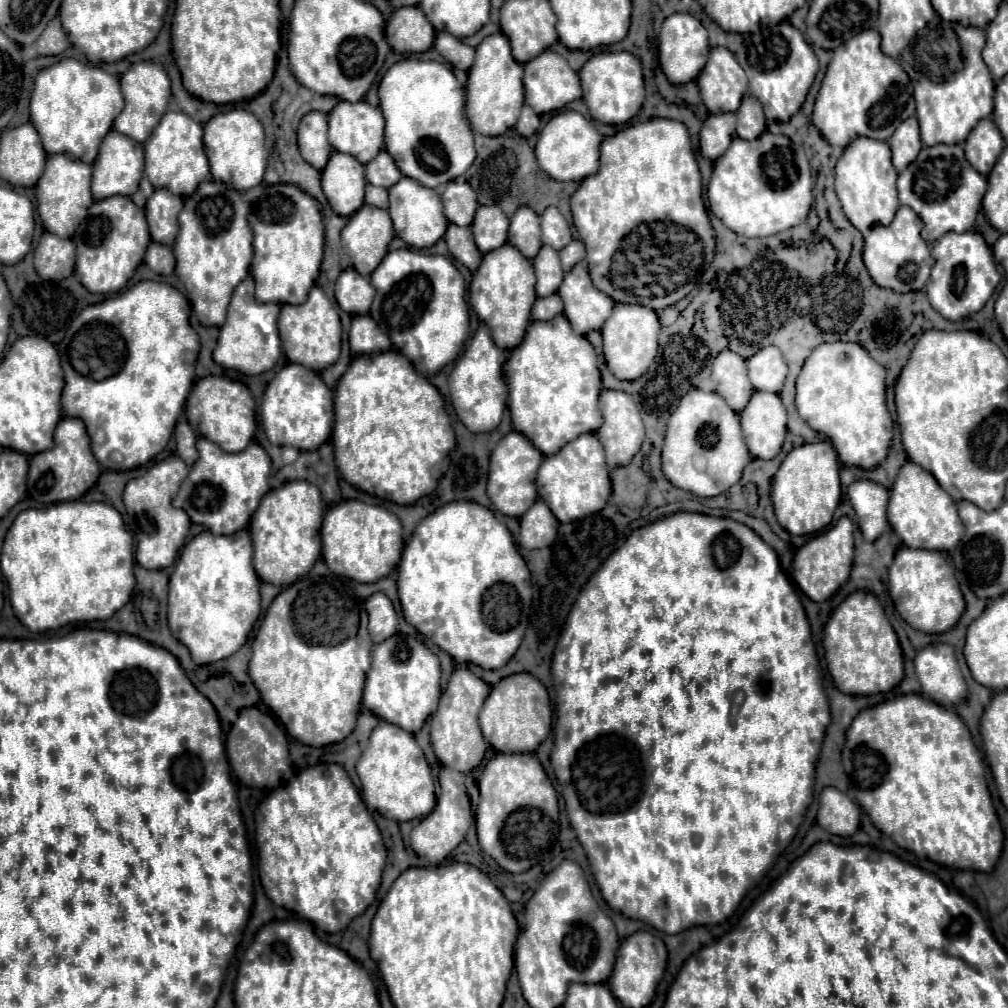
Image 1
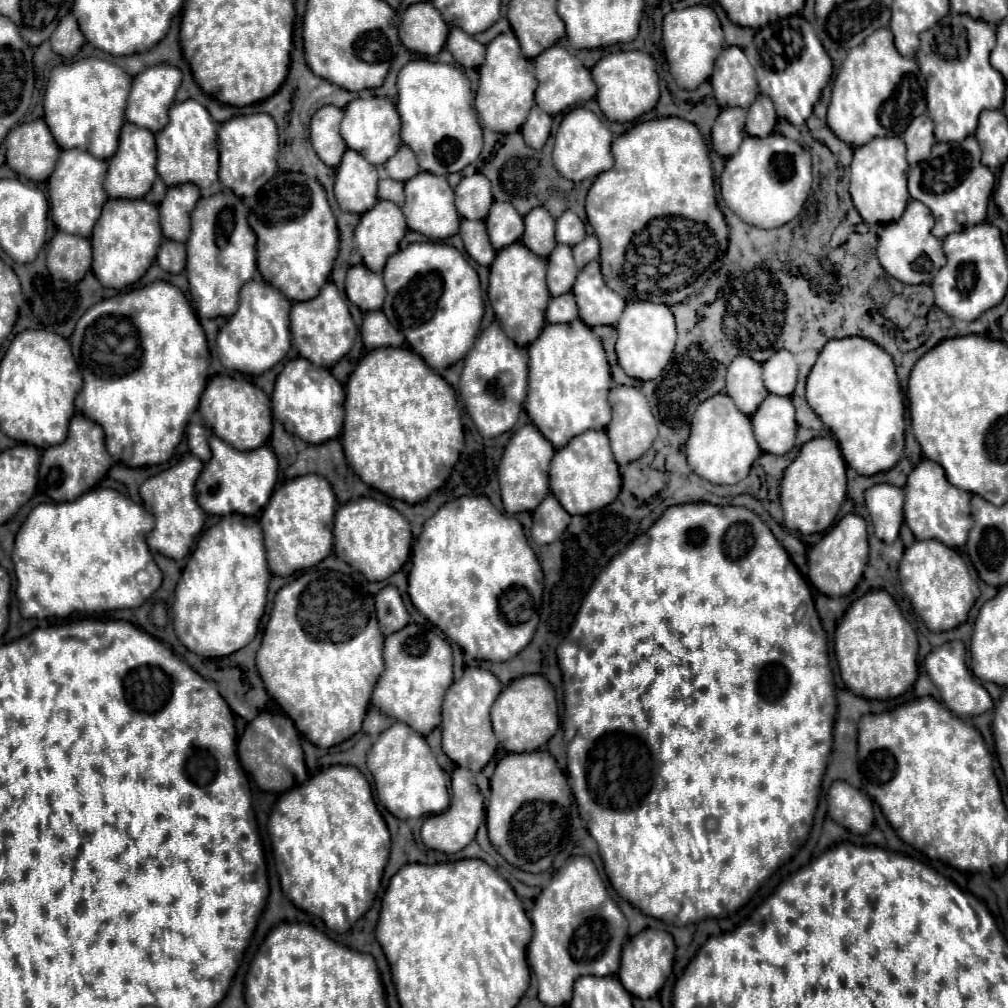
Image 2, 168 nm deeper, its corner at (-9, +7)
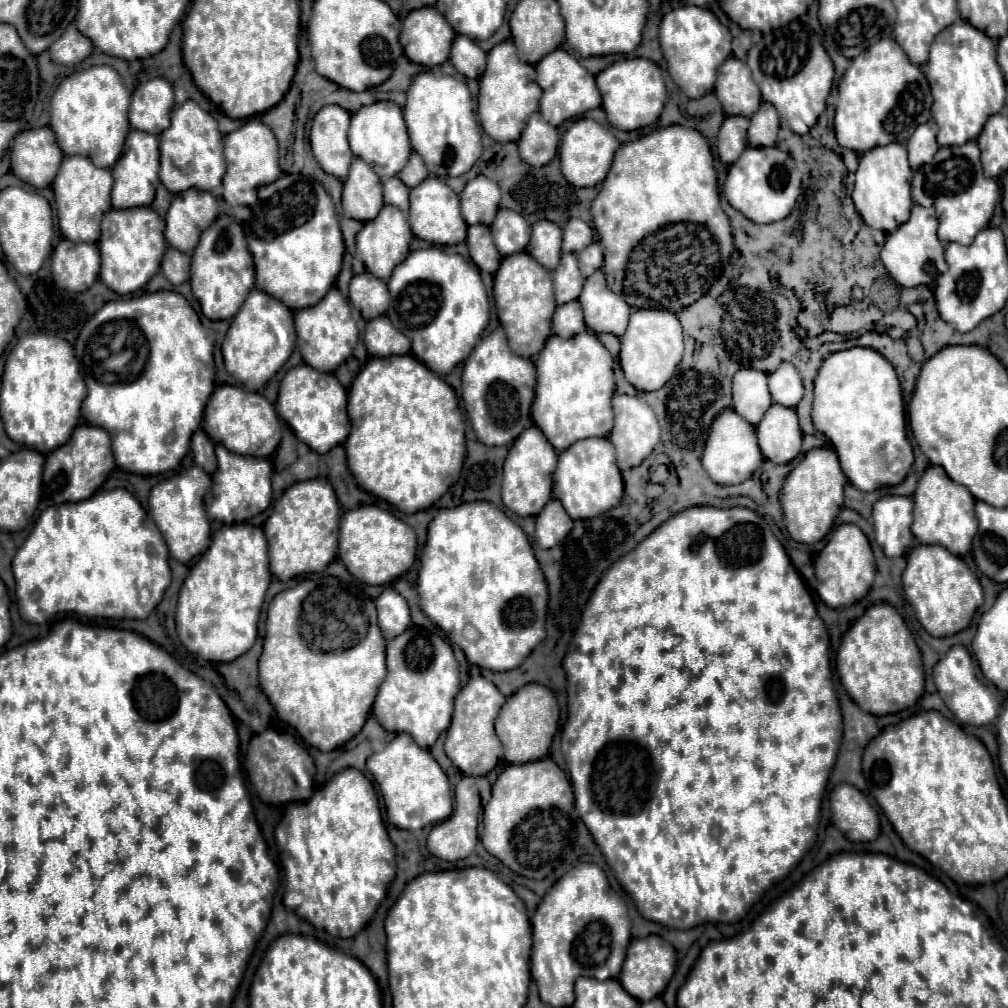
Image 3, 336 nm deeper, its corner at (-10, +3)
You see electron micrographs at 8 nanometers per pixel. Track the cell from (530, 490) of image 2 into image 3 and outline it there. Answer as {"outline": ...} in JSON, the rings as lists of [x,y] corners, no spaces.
{"outline":[[[532,425],[522,431],[522,435],[514,441],[504,461],[504,479],[502,479],[502,503],[506,509],[520,517],[538,515],[542,507],[552,497],[552,473],[556,469],[558,455],[554,447],[546,441],[542,431]]]}

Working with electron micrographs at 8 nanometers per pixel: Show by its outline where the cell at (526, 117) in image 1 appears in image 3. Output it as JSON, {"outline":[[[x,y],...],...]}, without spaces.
{"outline":[[[536,111],[530,115],[522,137],[518,139],[520,157],[532,167],[542,167],[552,161],[558,147],[558,131]]]}

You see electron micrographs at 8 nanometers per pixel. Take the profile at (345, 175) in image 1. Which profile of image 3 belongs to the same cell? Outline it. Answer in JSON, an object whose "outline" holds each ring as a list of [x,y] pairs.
{"outline":[[[354,159],[348,179],[344,179],[342,189],[342,211],[346,217],[358,221],[370,221],[378,215],[382,207],[382,185],[380,177],[364,163],[362,159]]]}

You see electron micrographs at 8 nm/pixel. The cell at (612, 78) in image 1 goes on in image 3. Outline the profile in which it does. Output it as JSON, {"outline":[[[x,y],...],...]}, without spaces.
{"outline":[[[644,57],[622,59],[612,63],[596,75],[596,85],[602,93],[602,109],[606,111],[608,121],[622,131],[652,125],[660,117],[662,107],[666,103],[666,85],[660,67]]]}

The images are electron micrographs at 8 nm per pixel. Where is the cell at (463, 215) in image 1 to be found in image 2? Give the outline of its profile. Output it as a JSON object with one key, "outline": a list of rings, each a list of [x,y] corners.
{"outline":[[[481,173],[463,177],[455,187],[455,207],[463,219],[485,219],[491,203],[491,183]]]}

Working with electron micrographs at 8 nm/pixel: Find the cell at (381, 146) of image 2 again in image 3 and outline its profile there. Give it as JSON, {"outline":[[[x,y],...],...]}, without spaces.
{"outline":[[[376,101],[352,113],[352,123],[348,129],[348,143],[352,147],[352,153],[364,159],[380,177],[392,177],[400,173],[412,153],[402,109],[392,101]]]}

